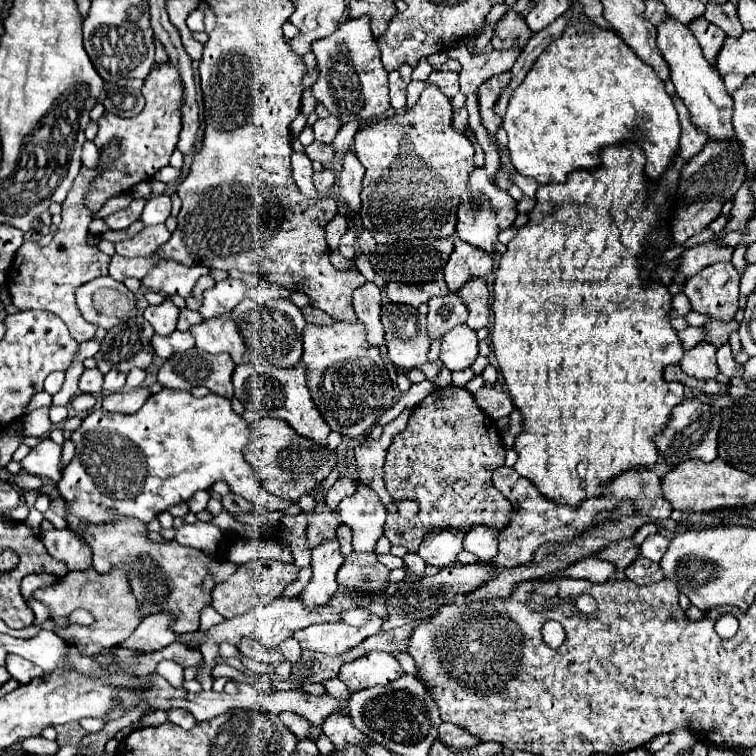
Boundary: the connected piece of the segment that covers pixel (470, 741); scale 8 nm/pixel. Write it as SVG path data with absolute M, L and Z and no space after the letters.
M442 723L438 727L438 735L452 749L470 749L470 747L476 747L478 743L482 743L476 735L472 735L470 731L462 729L460 725L454 725L454 723Z

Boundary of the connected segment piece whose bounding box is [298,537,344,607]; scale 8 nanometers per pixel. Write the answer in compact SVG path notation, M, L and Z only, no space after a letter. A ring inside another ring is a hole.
M338 537L324 541L322 545L312 549L314 575L312 575L308 587L298 595L302 599L302 603L306 603L308 607L314 607L314 605L328 603L334 597L334 593L338 591L336 573L338 573L342 561L344 561L344 557L340 553Z

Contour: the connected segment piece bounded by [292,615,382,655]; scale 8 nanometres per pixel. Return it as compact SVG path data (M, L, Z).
M372 615L370 623L364 627L352 627L344 621L340 623L324 623L324 625L310 625L306 629L294 631L292 637L300 643L304 651L320 651L328 655L340 655L366 637L382 633L382 619Z

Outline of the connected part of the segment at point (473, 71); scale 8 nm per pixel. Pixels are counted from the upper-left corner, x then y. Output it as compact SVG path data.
M462 41L462 43L456 43L456 47L448 49L448 55L462 65L460 91L464 95L468 95L468 93L476 91L492 75L510 71L510 67L514 65L516 57L520 55L520 49L518 47L510 47L510 49L502 49L502 51L472 55L472 53L468 53L466 43Z

